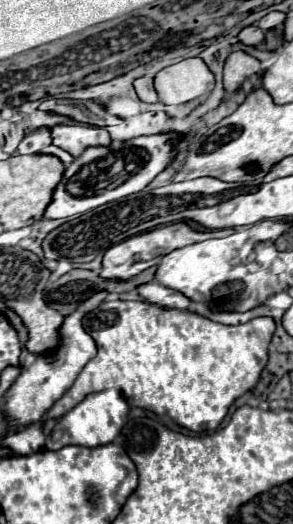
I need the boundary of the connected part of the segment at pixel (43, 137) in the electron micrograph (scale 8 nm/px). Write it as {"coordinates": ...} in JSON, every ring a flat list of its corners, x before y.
{"coordinates":[[39,128,35,132,31,132,29,136,25,136,21,140,21,144,17,146,17,152,19,154,35,154,39,152,43,146,49,146,51,144,51,136,49,136,49,130,47,128]]}

